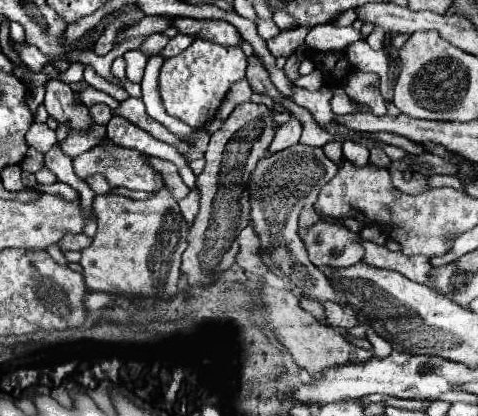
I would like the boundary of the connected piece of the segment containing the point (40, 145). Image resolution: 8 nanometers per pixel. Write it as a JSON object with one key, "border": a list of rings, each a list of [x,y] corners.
{"border":[[[34,122],[34,126],[30,126],[30,130],[28,130],[28,134],[26,134],[26,144],[32,146],[32,148],[36,148],[38,152],[44,152],[44,154],[46,154],[56,142],[58,142],[58,140],[56,140],[56,132],[50,130],[46,124],[36,124],[36,122]]]}

